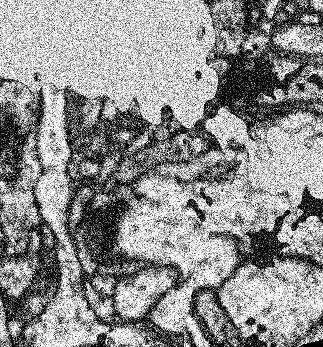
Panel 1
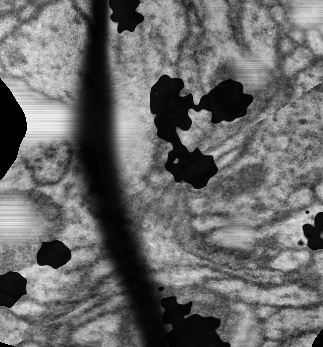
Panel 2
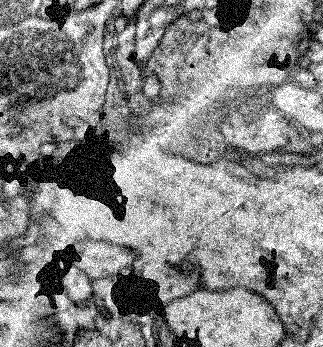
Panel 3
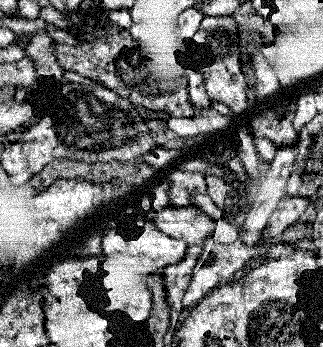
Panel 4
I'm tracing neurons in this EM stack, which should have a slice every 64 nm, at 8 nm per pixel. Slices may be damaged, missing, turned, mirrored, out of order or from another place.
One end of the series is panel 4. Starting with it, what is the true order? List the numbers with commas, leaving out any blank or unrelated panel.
4, 1, 2, 3

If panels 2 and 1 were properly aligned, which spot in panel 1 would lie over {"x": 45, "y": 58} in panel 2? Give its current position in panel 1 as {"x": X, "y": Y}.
{"x": 272, "y": 315}

